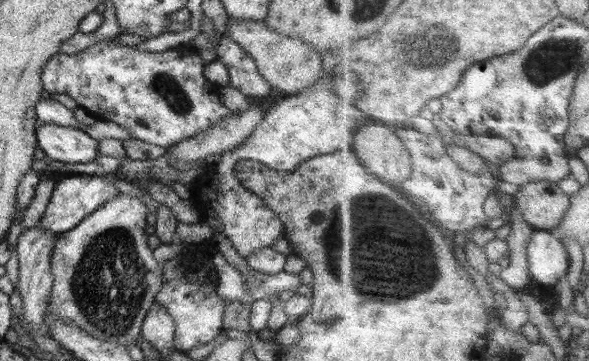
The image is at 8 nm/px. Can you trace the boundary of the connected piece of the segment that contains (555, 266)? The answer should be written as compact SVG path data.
M540 230L529 243L533 277L545 285L556 285L566 279L572 267L572 259L566 240L558 239L551 230Z

